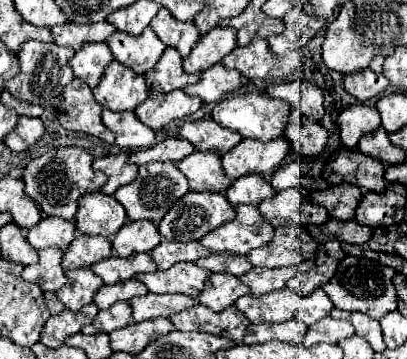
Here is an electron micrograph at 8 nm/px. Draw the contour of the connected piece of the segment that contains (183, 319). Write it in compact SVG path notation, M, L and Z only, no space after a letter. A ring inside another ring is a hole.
M194 305L190 311L182 311L170 317L178 331L204 331L212 335L220 335L232 339L234 343L242 343L250 321L232 305L220 313L204 305Z

